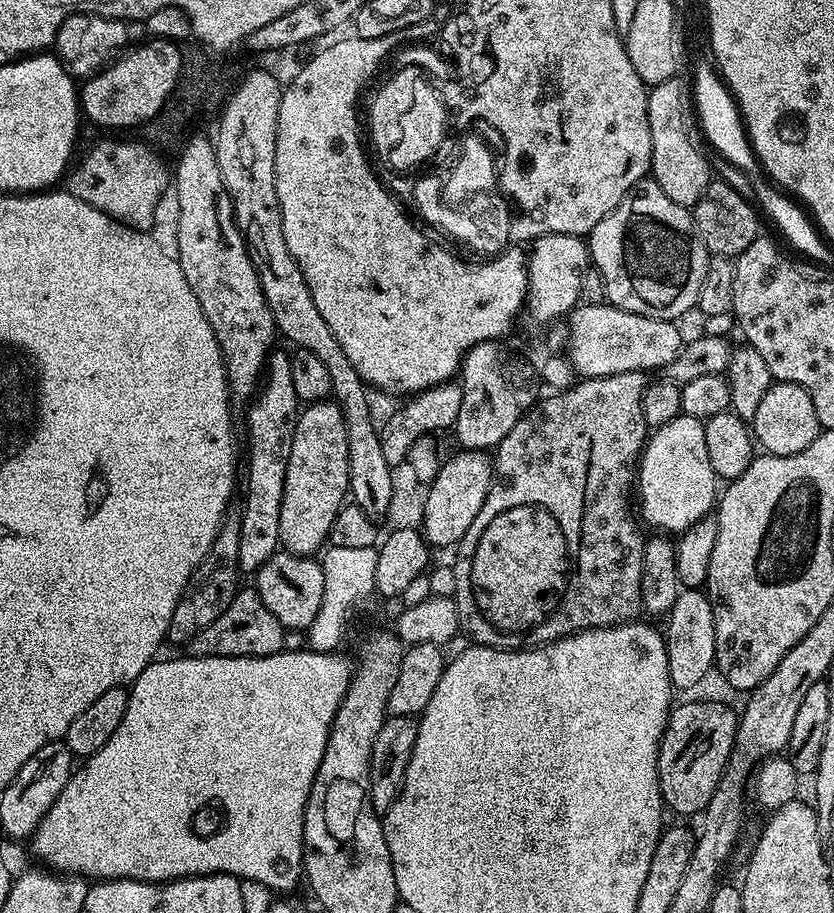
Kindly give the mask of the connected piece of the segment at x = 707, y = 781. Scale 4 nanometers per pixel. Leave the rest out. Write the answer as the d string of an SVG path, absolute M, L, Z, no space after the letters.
M688 700L685 704L677 703L668 713L668 721L658 746L658 782L664 803L671 811L673 808L680 816L699 817L708 807L710 798L714 798L714 790L730 762L730 754L736 741L737 723L737 709L732 709L720 700Z

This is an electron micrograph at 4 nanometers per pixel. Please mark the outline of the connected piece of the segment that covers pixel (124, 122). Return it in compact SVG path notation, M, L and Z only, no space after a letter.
M175 41L147 42L83 83L80 108L85 117L106 128L128 128L143 125L160 112L180 77L182 50Z

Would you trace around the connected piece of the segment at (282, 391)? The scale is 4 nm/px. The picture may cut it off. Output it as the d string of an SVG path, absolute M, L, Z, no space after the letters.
M286 351L268 353L262 383L248 408L248 493L244 510L238 519L238 562L241 573L254 574L281 547L280 519L282 494L286 482L286 466L290 462L290 446L294 442L296 418L302 402L294 394L294 377L290 375L292 357Z

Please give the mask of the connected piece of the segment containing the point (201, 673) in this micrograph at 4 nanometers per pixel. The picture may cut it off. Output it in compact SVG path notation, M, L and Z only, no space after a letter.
M285 650L283 652L275 652L269 656L194 656L185 654L185 656L178 657L177 660L163 660L163 658L153 660L152 663L146 666L146 670L142 670L142 674L138 674L138 678L132 681L128 693L126 714L122 714L122 722L118 726L118 730L114 730L110 742L106 742L106 746L102 746L102 750L98 750L93 756L87 757L81 763L84 764L81 768L79 765L73 771L72 777L68 779L66 786L62 790L62 794L58 794L54 806L50 806L46 818L42 818L42 822L38 825L36 831L32 833L30 837L32 852L41 860L39 863L55 870L57 873L91 878L96 882L105 880L142 880L146 884L162 884L169 880L185 880L188 876L234 876L241 882L245 880L258 882L262 886L271 888L273 893L276 894L294 891L296 883L299 880L301 883L304 870L304 811L306 810L306 802L310 798L310 790L312 789L314 778L318 774L318 766L322 762L322 754L328 745L328 735L332 729L334 714L338 714L338 706L350 686L354 671L353 661L349 657L347 660L346 657L340 655L339 651L318 653L311 650L301 650L299 652Z

